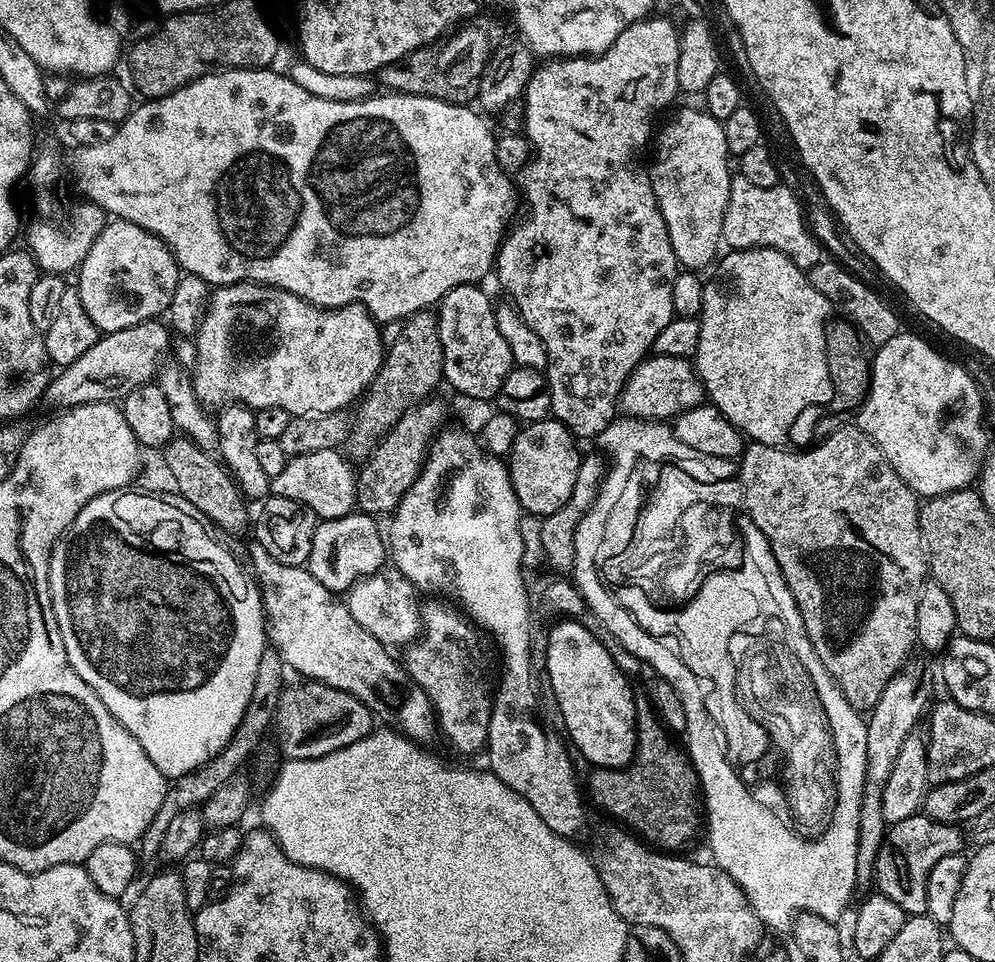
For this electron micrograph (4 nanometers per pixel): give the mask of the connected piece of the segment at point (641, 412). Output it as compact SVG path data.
M649 355L630 374L620 392L618 408L625 417L633 420L668 422L686 410L705 403L706 393L693 361L678 356Z

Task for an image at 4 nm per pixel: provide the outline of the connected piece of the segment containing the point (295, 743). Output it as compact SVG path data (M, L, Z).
M300 682L285 687L278 702L274 721L274 736L283 754L290 760L322 758L342 746L350 746L374 731L374 717L370 709L346 690L338 690L329 684Z

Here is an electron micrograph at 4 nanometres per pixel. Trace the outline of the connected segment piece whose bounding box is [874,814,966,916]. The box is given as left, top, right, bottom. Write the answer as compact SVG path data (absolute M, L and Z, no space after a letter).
M917 814L910 818L902 818L902 822L891 825L885 831L884 841L878 850L876 871L874 873L875 891L881 892L890 902L902 906L909 916L923 916L927 913L926 882L930 878L930 870L934 870L942 858L955 856L961 850L966 836L955 824L943 824L926 815Z

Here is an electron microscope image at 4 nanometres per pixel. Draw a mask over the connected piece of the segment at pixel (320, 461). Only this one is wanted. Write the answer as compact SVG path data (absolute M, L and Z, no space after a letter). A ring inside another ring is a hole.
M314 450L314 454L302 454L288 459L282 474L271 477L271 495L282 498L294 498L314 510L320 520L333 520L350 514L356 507L357 469L349 463L343 451ZM345 460L345 461L344 461ZM348 464L349 465L348 465Z

